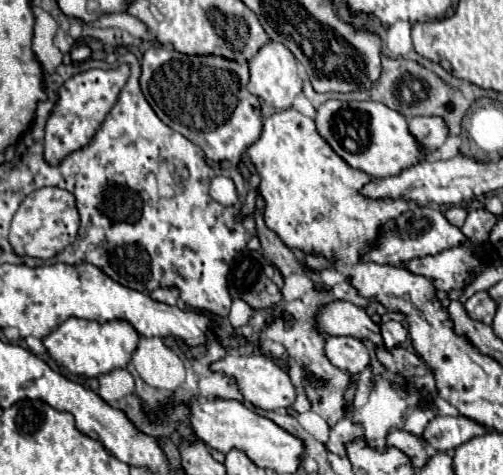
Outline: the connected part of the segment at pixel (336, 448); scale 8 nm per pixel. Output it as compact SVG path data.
M343 418L335 426L331 426L331 436L325 446L329 452L345 456L343 444L347 444L347 440L351 440L351 436L363 436L363 428L361 428L361 424L355 424L349 418Z

